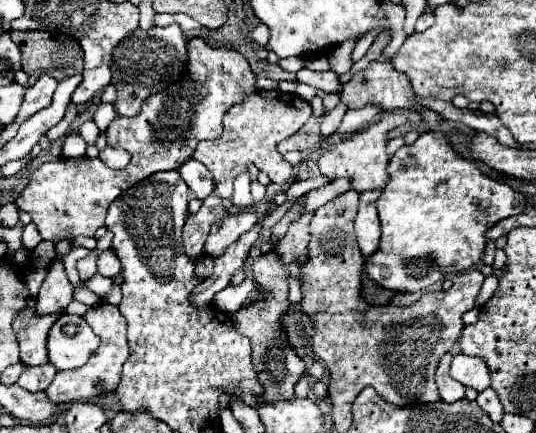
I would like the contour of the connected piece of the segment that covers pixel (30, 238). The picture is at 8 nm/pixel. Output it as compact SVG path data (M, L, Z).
M32 222L26 224L26 230L24 230L24 234L22 234L22 242L26 244L26 250L34 250L40 240L42 240L42 238L40 238L40 234L38 234L38 230L36 230L36 224L32 224Z

